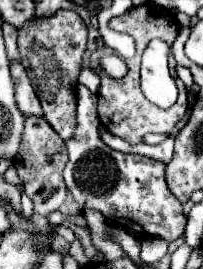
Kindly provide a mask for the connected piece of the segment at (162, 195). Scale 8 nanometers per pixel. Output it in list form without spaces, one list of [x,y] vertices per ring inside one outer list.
[[[78,84],[78,128],[74,138],[66,142],[68,164],[64,170],[64,182],[78,206],[82,210],[100,210],[108,222],[132,230],[138,236],[158,236],[166,242],[176,240],[184,232],[186,216],[182,214],[182,204],[166,186],[166,164],[140,154],[122,154],[108,148],[100,140],[96,126],[100,126],[98,96]]]

